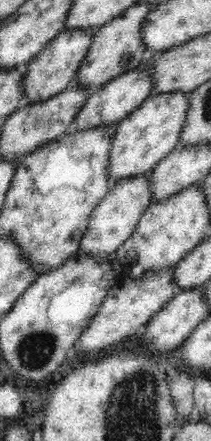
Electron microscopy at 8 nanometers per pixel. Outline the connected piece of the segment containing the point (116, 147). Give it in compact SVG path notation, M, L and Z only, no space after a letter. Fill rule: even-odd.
M181 90L151 94L137 110L116 124L109 148L108 178L111 184L122 178L150 174L175 149L188 116L189 98L190 93Z

